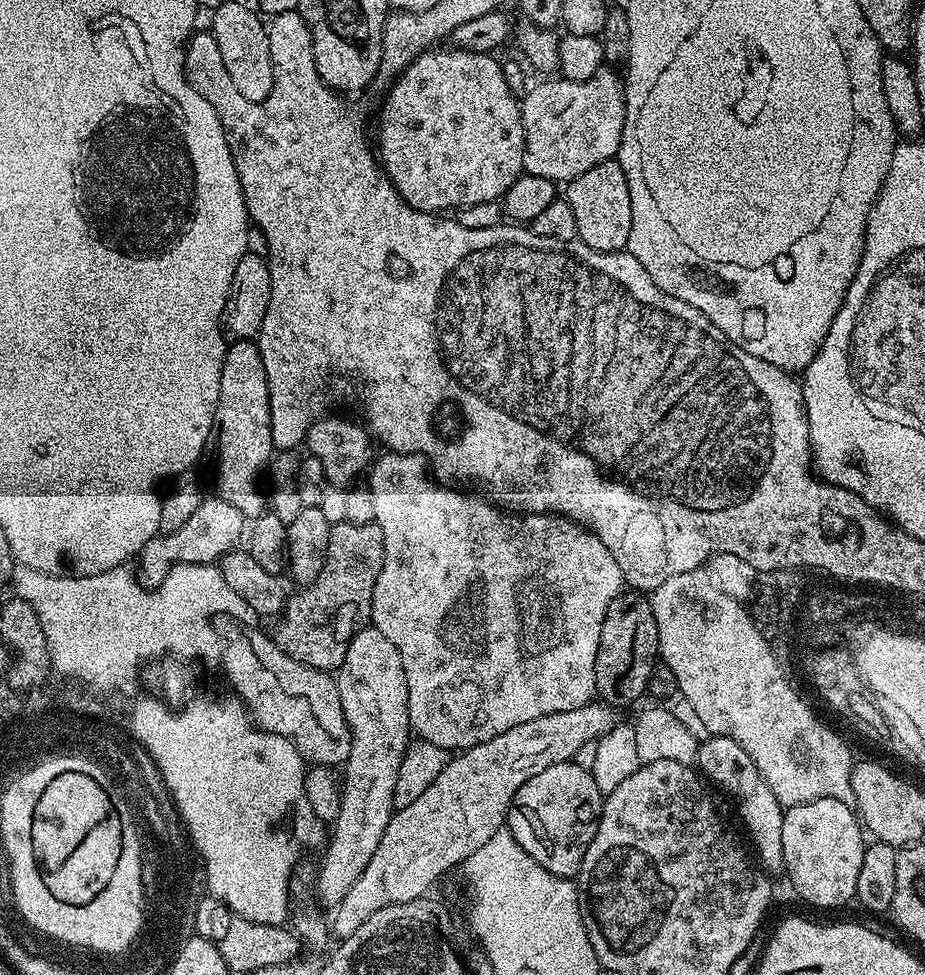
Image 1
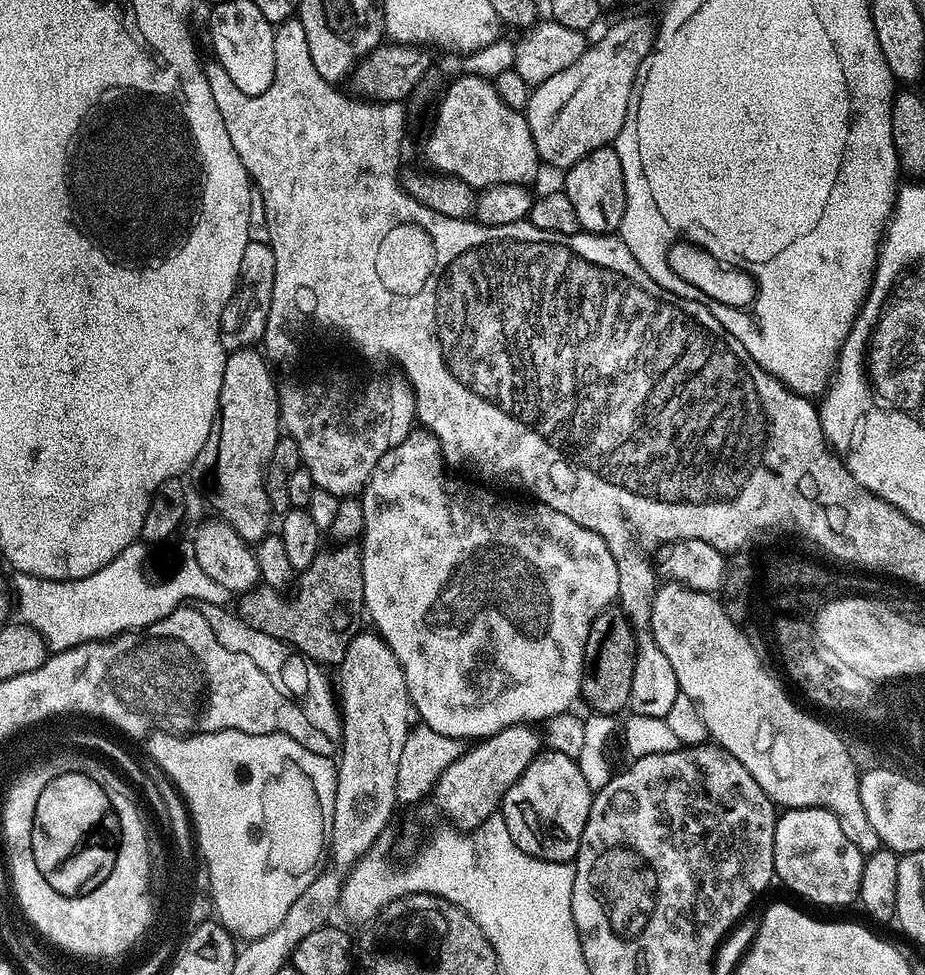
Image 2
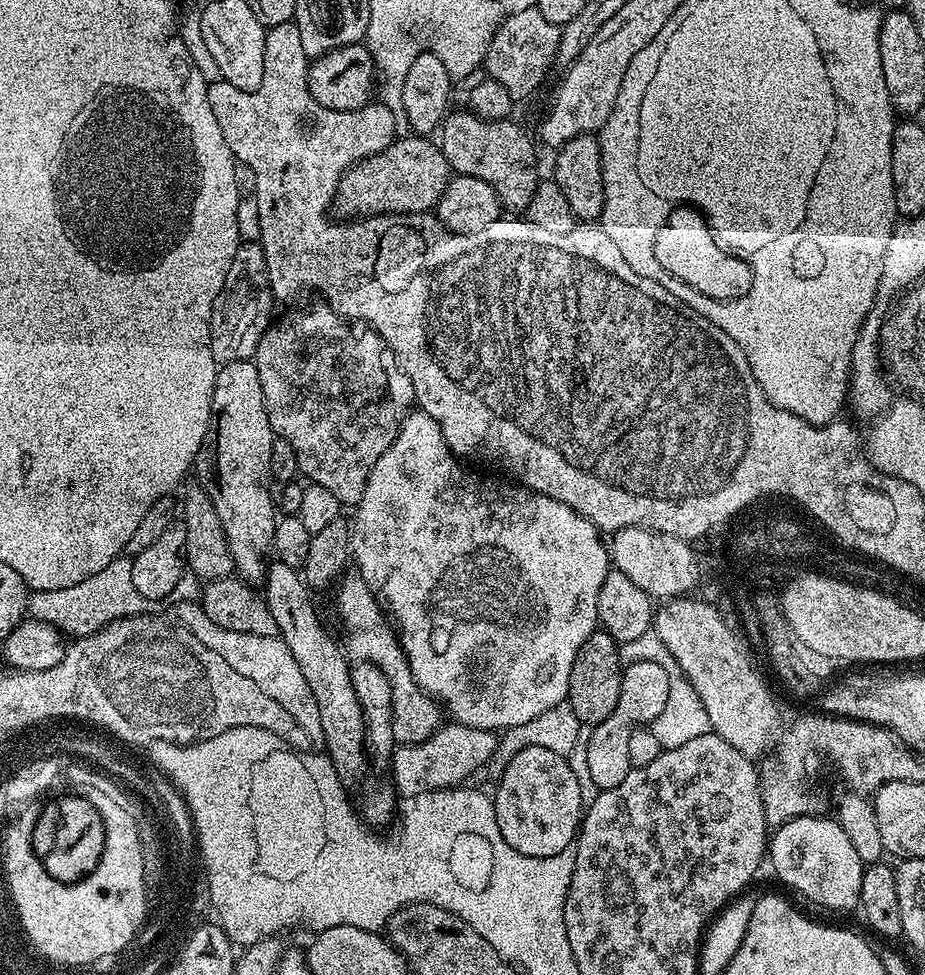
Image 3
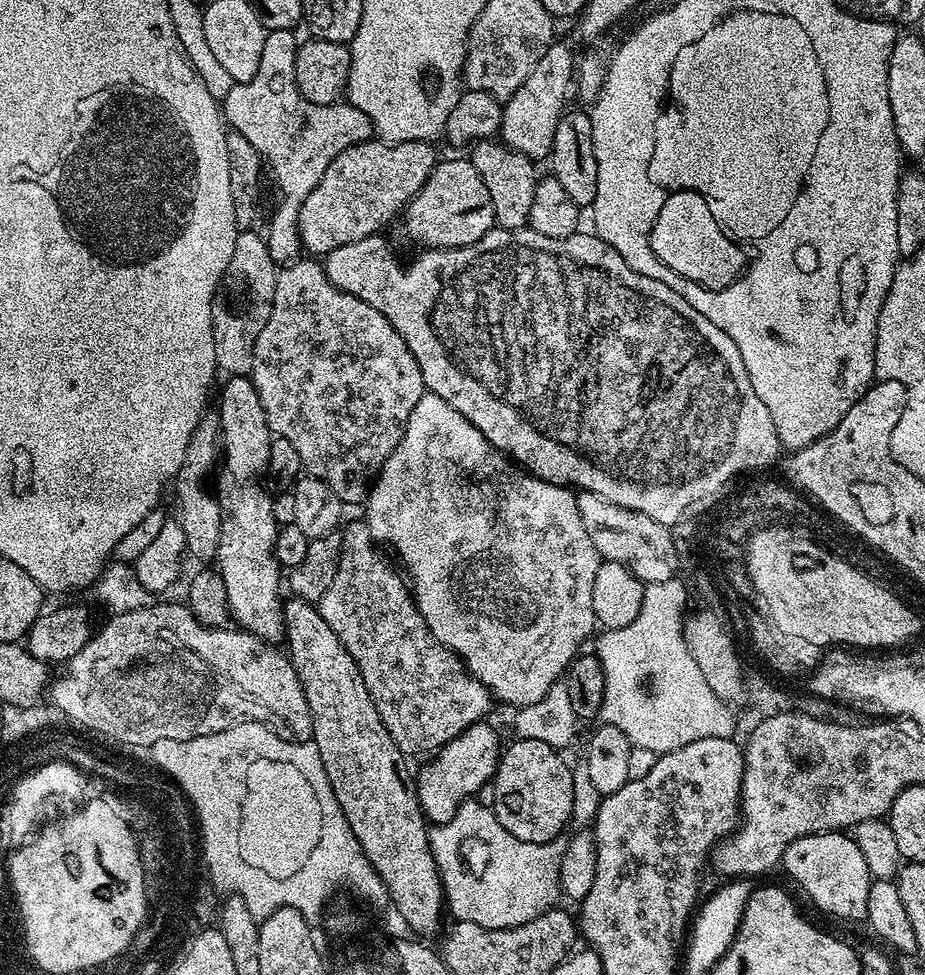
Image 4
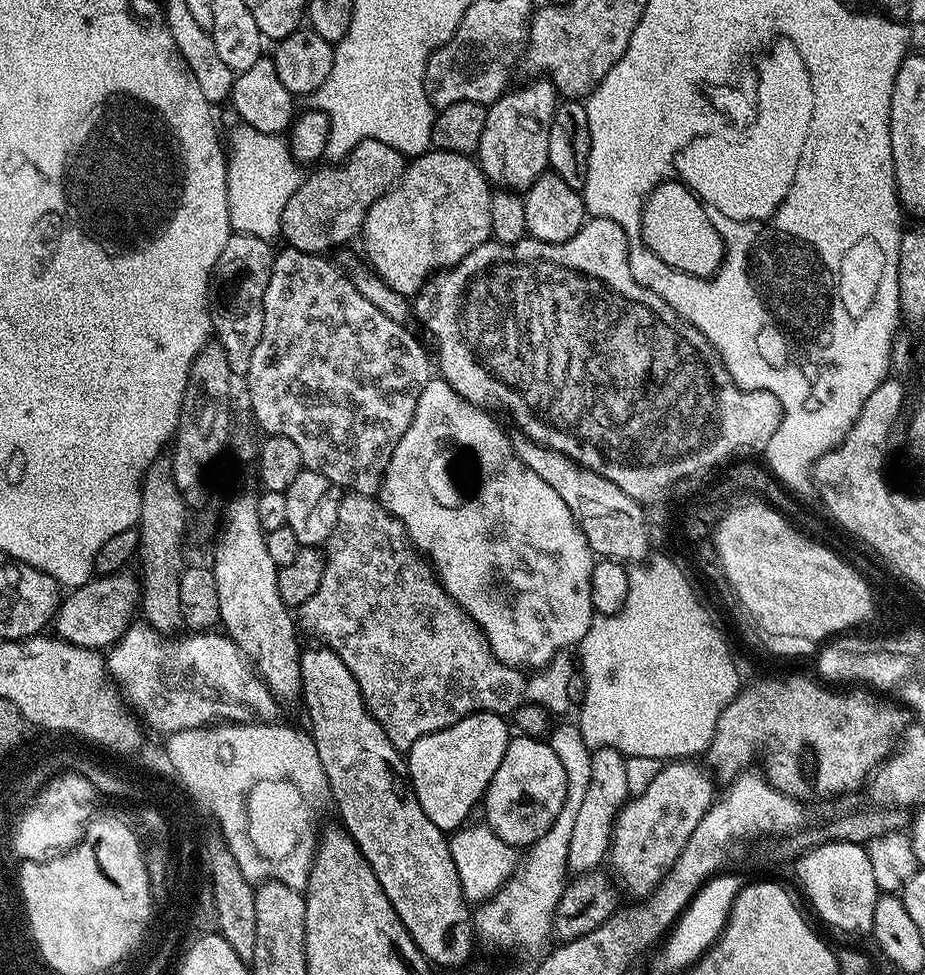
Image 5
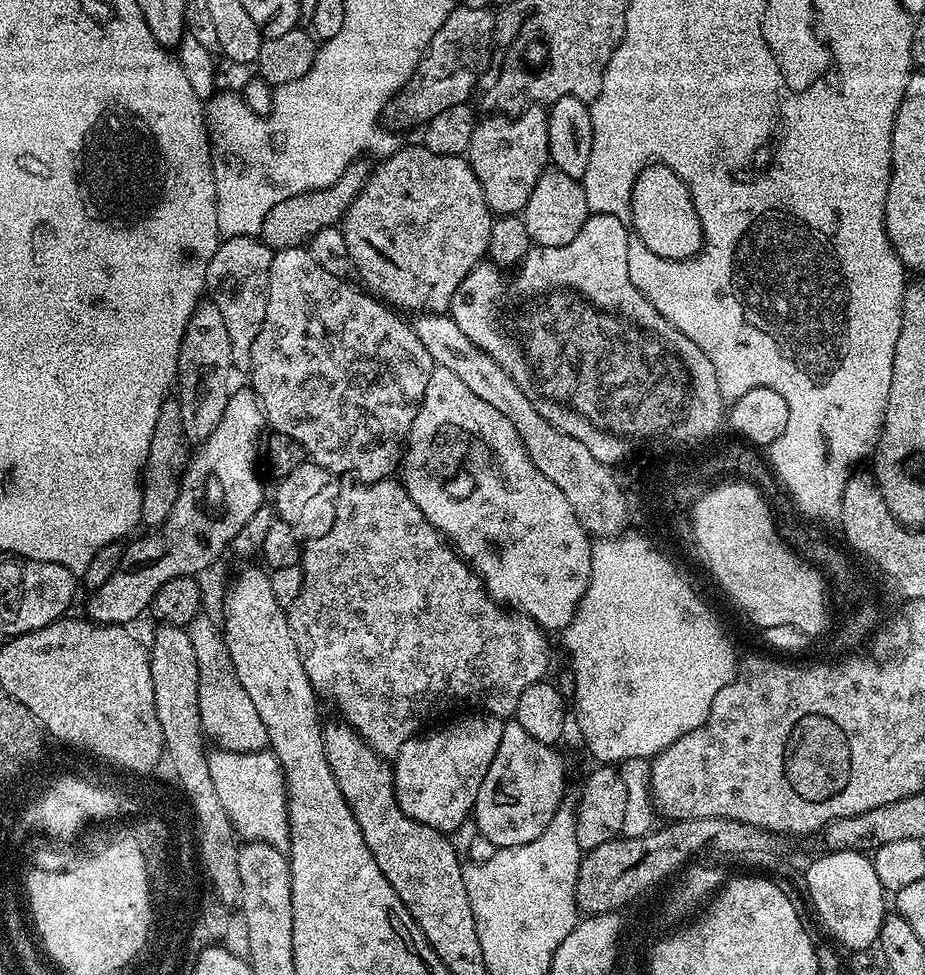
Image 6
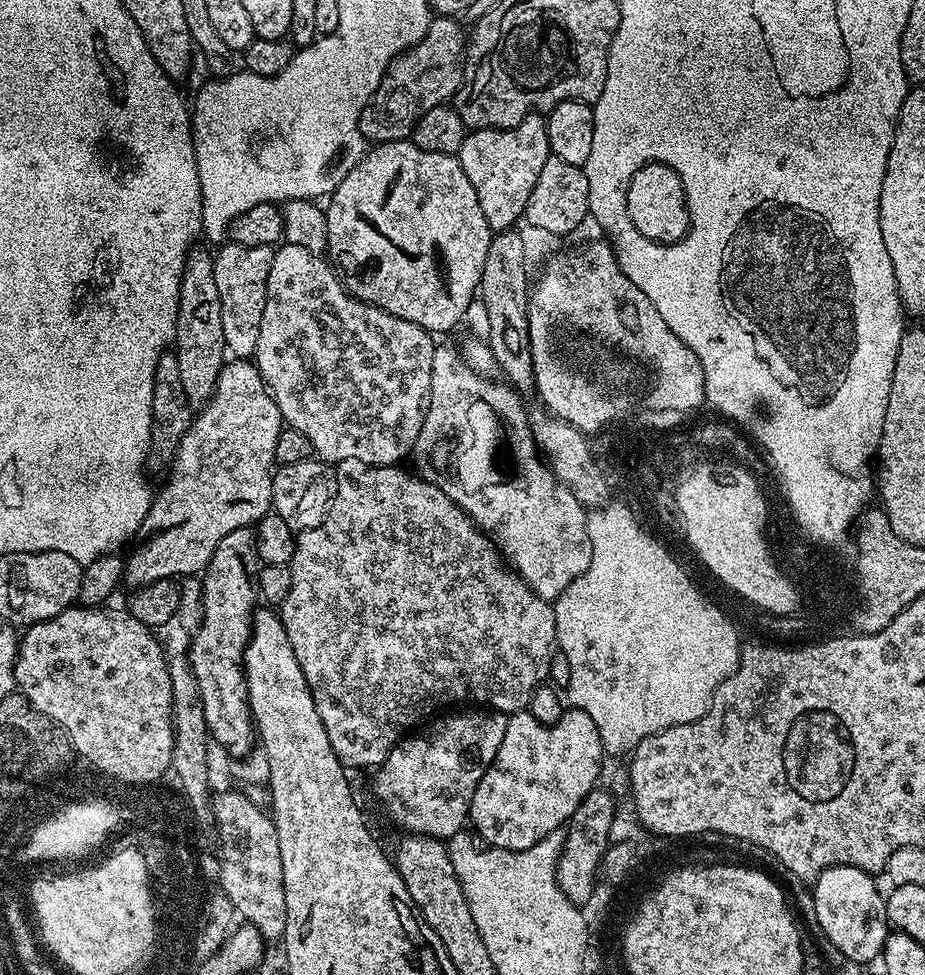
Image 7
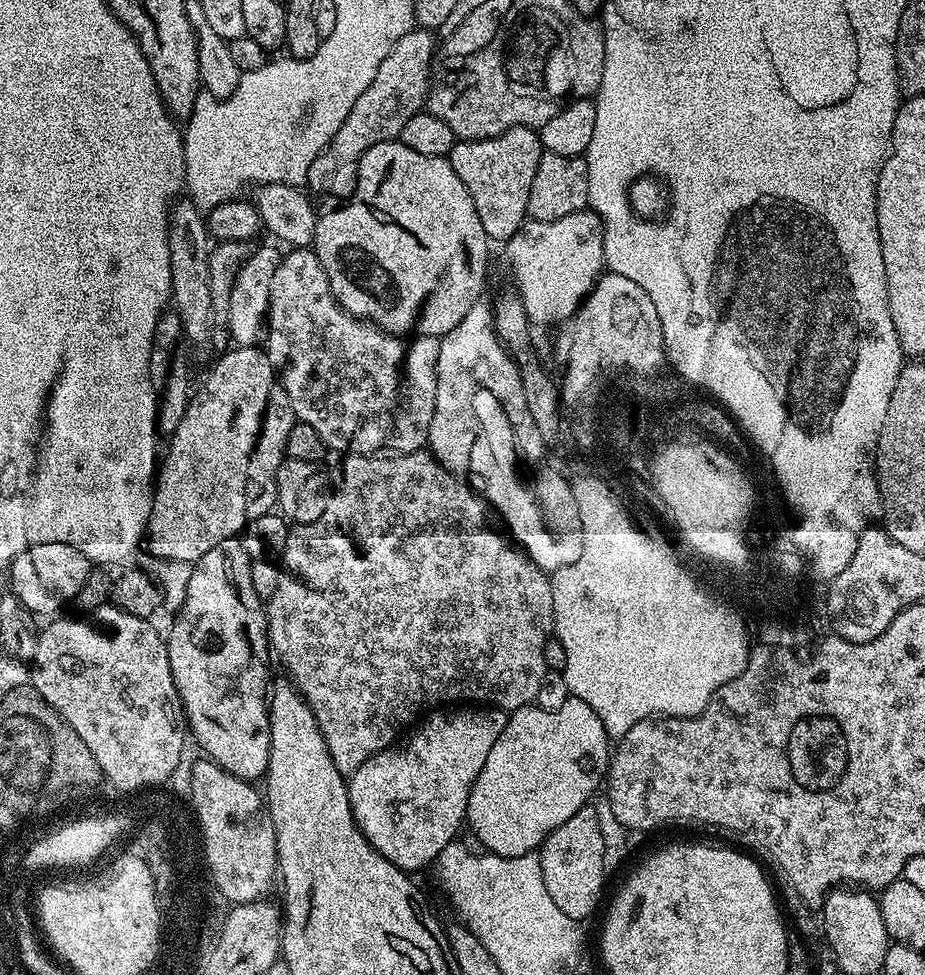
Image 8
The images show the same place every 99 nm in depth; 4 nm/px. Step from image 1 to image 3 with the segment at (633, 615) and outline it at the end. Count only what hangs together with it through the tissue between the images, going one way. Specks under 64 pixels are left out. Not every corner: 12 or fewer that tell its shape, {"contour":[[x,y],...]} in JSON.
{"contour":[[609,631],[582,642],[567,699],[598,725],[620,698],[621,645]]}

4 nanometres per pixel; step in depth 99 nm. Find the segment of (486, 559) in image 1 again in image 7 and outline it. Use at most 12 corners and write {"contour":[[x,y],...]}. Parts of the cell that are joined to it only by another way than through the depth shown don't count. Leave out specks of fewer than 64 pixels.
{"contour":[[437,347],[410,456],[535,596],[590,566],[525,401]]}

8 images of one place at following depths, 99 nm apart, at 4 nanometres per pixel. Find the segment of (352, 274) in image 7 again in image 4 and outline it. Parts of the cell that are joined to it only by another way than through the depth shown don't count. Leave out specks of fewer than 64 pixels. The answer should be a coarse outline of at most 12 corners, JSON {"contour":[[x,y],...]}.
{"contour":[[441,159],[402,213],[429,248],[491,232],[494,202],[471,159]]}

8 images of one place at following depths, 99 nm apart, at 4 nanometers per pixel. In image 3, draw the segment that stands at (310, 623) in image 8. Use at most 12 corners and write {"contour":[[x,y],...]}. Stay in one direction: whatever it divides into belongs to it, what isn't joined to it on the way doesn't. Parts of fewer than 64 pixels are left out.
{"contour":[[345,575],[336,612],[347,655],[390,682],[393,741],[426,742],[441,705],[408,665],[372,587]]}

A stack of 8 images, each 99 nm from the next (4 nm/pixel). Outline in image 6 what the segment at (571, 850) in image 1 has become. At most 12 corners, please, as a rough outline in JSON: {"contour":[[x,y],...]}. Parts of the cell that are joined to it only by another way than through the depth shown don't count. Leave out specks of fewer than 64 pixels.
{"contour":[[505,723],[474,809],[493,849],[534,842],[565,803],[557,749]]}

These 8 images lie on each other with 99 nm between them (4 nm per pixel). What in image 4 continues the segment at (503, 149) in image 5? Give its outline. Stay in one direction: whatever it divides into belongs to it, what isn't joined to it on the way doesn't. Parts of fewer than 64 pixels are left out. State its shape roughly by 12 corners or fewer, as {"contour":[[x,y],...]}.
{"contour":[[554,42],[502,104],[499,139],[534,162],[554,146],[574,60]]}

